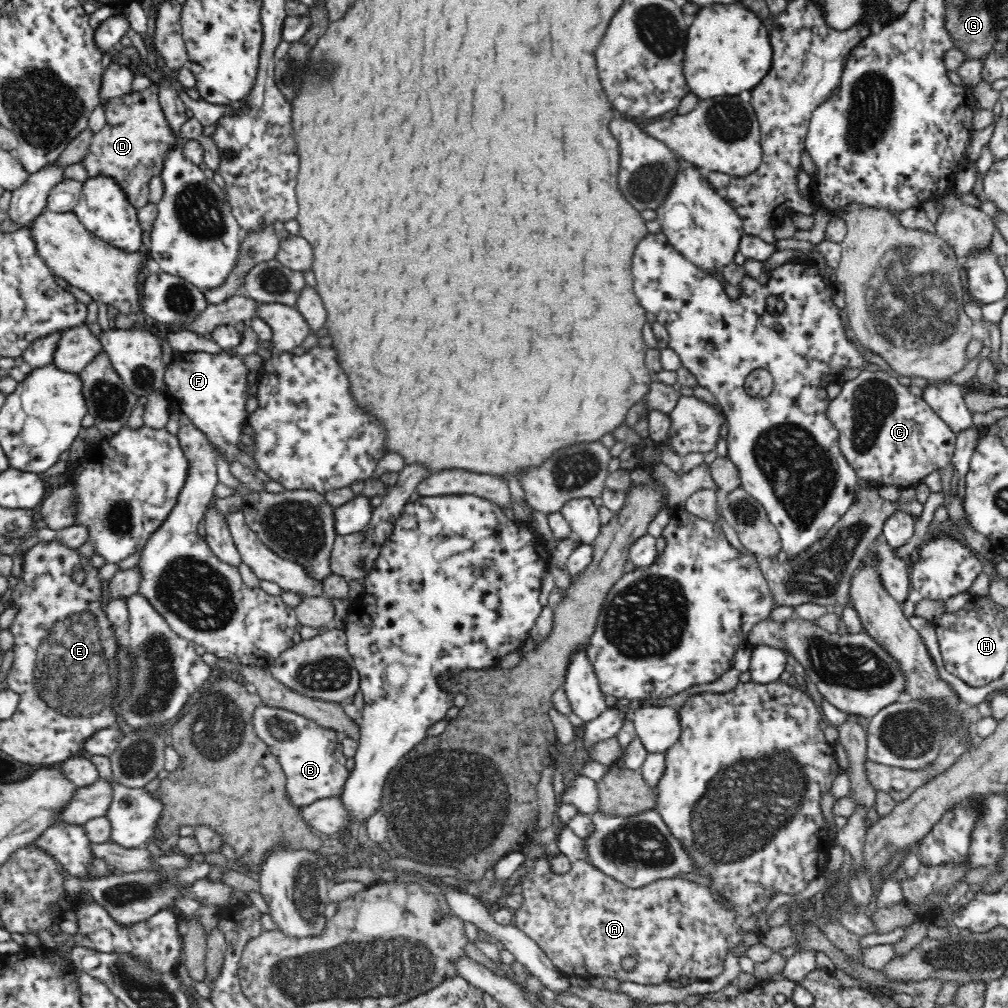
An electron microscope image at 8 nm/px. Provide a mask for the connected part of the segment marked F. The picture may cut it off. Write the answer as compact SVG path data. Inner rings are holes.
M194 351L192 353L175 352L172 362L166 368L166 376L163 379L165 394L178 402L182 414L207 436L209 441L216 444L220 450L224 450L224 456L230 458L230 462L236 461L236 454L240 452L240 436L244 428L238 428L242 422L246 422L246 364L240 358L228 356L228 354L208 354L204 351Z

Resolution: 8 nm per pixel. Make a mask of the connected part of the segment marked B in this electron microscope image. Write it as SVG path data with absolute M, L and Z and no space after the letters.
M264 704L253 712L253 729L281 764L290 803L305 807L325 798L340 797L350 772L346 768L347 757L342 752L336 730L320 726L316 721L291 710Z

